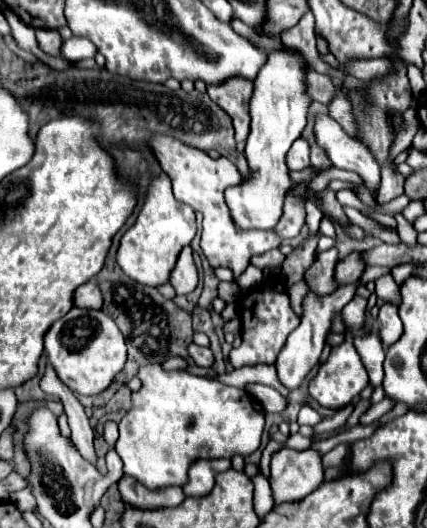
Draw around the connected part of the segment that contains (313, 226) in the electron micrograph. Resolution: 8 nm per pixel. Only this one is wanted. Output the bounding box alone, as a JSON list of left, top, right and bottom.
[296,201,323,248]

